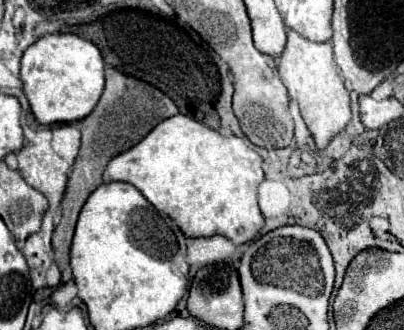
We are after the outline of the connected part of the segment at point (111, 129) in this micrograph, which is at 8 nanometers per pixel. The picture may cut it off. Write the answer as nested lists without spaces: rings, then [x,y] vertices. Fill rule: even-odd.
[[[113,66],[105,68],[105,80],[107,82],[105,82],[105,90],[101,94],[99,104],[93,108],[93,112],[89,116],[85,116],[83,120],[79,120],[75,124],[81,132],[81,148],[79,148],[75,166],[69,174],[67,190],[65,190],[65,196],[61,202],[63,216],[53,232],[53,252],[55,252],[55,262],[61,270],[63,282],[69,282],[73,278],[71,268],[69,268],[69,248],[71,248],[71,238],[73,238],[77,216],[79,216],[87,196],[103,182],[101,174],[103,174],[107,162],[111,158],[115,158],[117,154],[133,148],[137,142],[141,142],[161,120],[179,114],[179,108],[161,90],[153,88],[147,82],[141,82],[137,78],[121,74]]]

